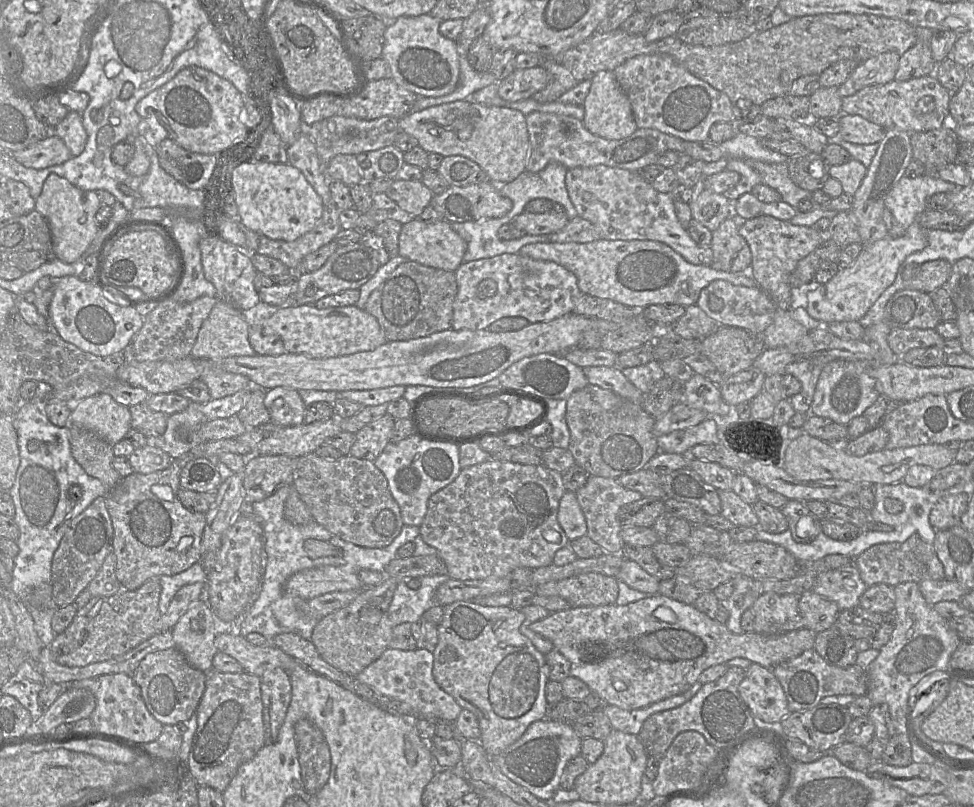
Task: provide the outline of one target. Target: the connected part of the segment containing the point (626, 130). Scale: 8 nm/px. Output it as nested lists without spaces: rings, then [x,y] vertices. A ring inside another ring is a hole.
[[[600,71],[592,78],[591,88],[583,107],[585,116],[582,122],[596,136],[620,140],[629,137],[638,128],[630,100],[617,82],[614,71]]]

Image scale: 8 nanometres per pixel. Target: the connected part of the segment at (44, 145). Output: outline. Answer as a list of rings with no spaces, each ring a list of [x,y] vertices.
[[[52,133],[24,150],[10,153],[22,165],[34,169],[62,164],[73,157],[64,141]]]

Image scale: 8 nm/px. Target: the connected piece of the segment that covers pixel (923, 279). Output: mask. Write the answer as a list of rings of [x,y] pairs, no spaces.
[[[932,260],[920,265],[915,277],[906,283],[906,288],[932,294],[945,287],[951,274],[952,264],[946,260]]]

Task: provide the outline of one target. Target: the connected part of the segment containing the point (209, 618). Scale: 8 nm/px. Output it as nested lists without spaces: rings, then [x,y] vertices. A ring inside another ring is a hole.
[[[205,601],[194,603],[171,629],[174,645],[196,669],[212,669],[214,655],[218,652],[214,640],[218,622]]]

